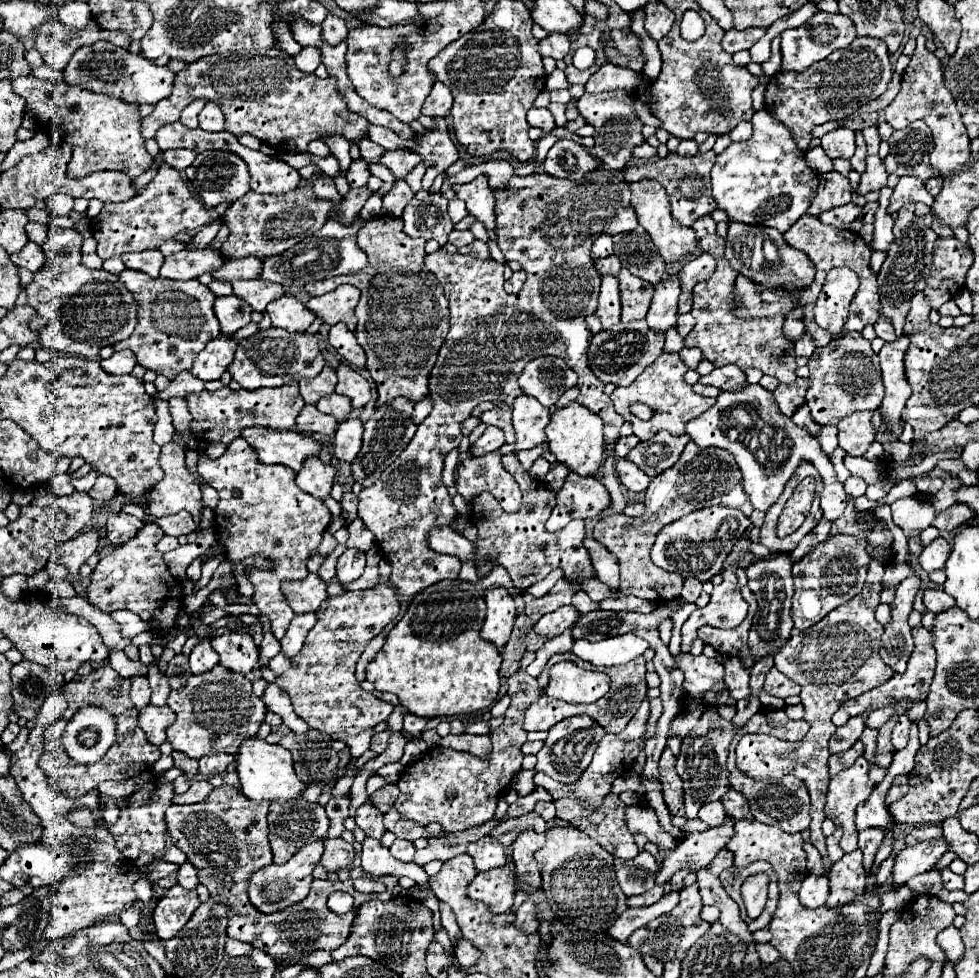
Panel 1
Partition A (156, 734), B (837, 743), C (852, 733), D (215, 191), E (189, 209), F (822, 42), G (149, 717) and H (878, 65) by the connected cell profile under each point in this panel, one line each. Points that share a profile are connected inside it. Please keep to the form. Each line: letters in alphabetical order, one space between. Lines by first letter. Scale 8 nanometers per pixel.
A G
B C
D
E
F
H

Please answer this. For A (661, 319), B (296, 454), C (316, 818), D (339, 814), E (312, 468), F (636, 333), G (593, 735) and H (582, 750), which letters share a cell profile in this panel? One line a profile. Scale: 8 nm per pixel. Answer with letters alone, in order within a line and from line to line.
A
B
C
D
E
F
G H

